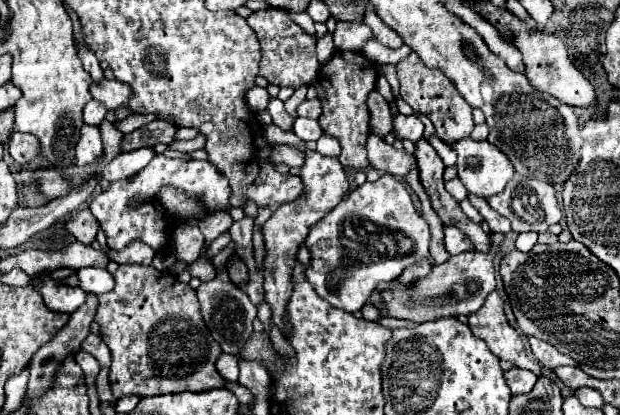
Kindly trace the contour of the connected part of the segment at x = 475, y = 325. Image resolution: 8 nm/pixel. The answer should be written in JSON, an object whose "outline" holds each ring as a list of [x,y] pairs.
{"outline":[[[492,292],[486,298],[484,306],[466,318],[472,334],[476,338],[482,338],[494,356],[526,368],[528,358],[524,354],[524,342],[518,332],[508,324],[498,292]]]}

